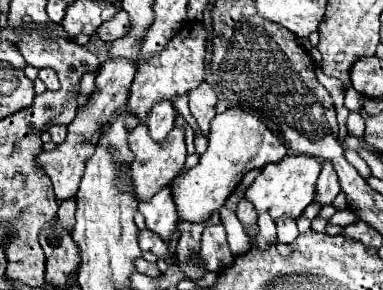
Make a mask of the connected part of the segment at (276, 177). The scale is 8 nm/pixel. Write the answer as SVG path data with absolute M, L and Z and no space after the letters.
M290 154L280 164L268 164L268 168L260 172L260 176L252 182L252 186L246 190L244 196L256 206L258 214L268 212L274 222L282 216L298 218L302 210L314 200L316 180L320 170L322 170L322 164L316 158L306 154Z

